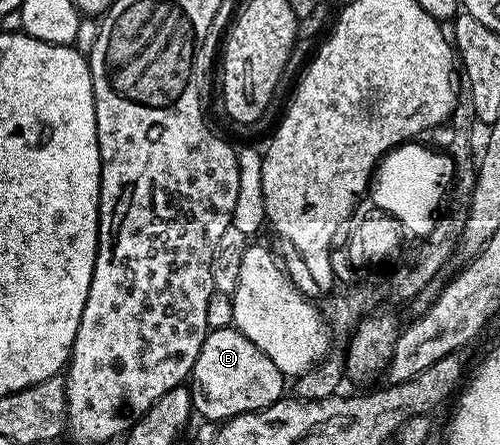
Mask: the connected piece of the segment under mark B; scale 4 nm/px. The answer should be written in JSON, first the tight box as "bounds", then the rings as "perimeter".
{"bounds":[193,327,284,423],"perimeter":[[[235,327],[210,329],[207,332],[204,343],[200,347],[200,355],[194,364],[193,381],[195,414],[199,418],[202,416],[210,421],[218,421],[217,423],[225,423],[242,413],[255,413],[257,409],[267,409],[272,403],[283,400],[284,397],[282,393],[283,373],[277,369],[272,359],[260,347],[256,347],[256,344],[250,342]]]}

